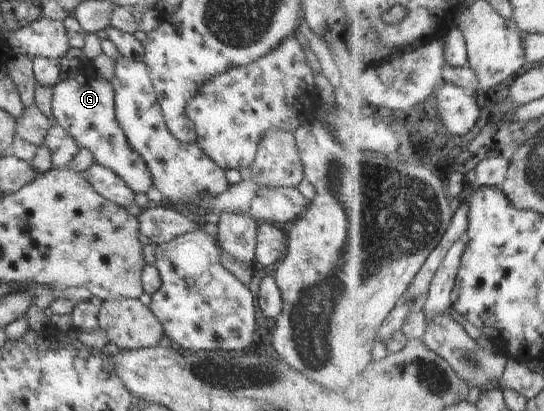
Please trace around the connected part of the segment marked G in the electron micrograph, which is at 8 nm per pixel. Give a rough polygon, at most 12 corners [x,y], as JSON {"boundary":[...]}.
{"boundary":[[92,62],[53,88],[53,122],[133,193],[153,180]]}

